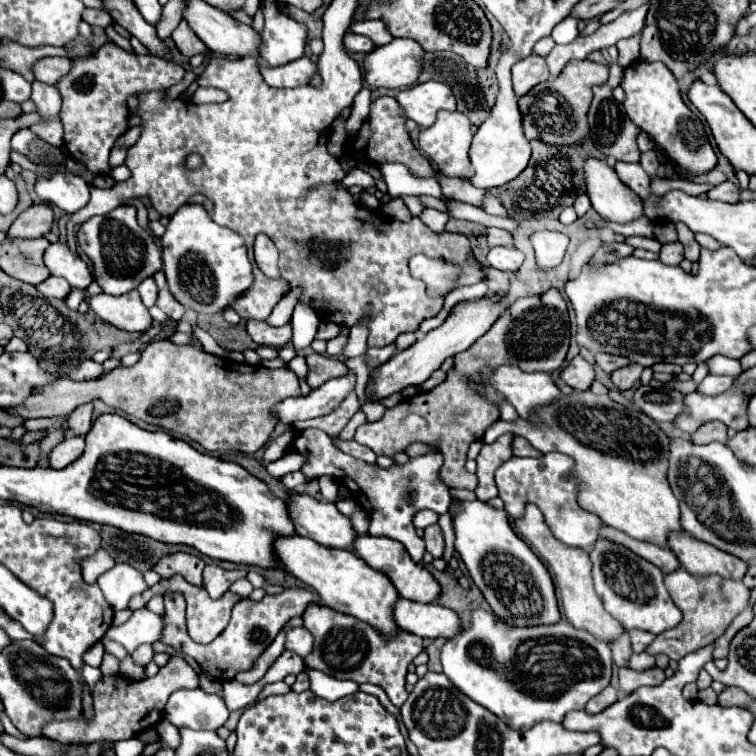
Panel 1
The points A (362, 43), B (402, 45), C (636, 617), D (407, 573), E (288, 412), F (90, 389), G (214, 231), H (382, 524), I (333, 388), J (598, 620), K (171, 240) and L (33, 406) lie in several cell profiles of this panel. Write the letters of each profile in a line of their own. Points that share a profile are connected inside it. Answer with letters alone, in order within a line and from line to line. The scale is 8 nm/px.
A
B
C
D
E I
F L
G K
H
J

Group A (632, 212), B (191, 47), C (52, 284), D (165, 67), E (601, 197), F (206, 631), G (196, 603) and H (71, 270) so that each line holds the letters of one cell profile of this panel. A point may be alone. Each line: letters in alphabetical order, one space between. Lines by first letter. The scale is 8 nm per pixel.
A E
B
C
D
F G
H

